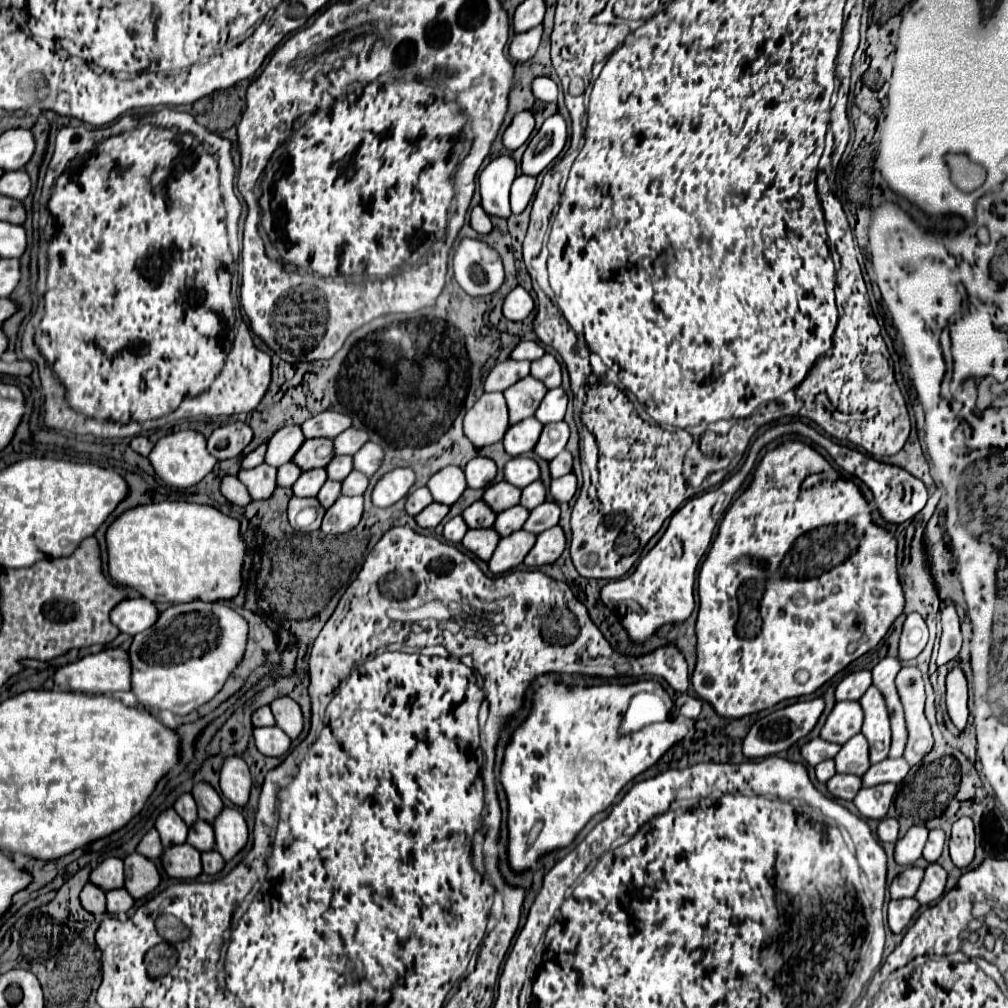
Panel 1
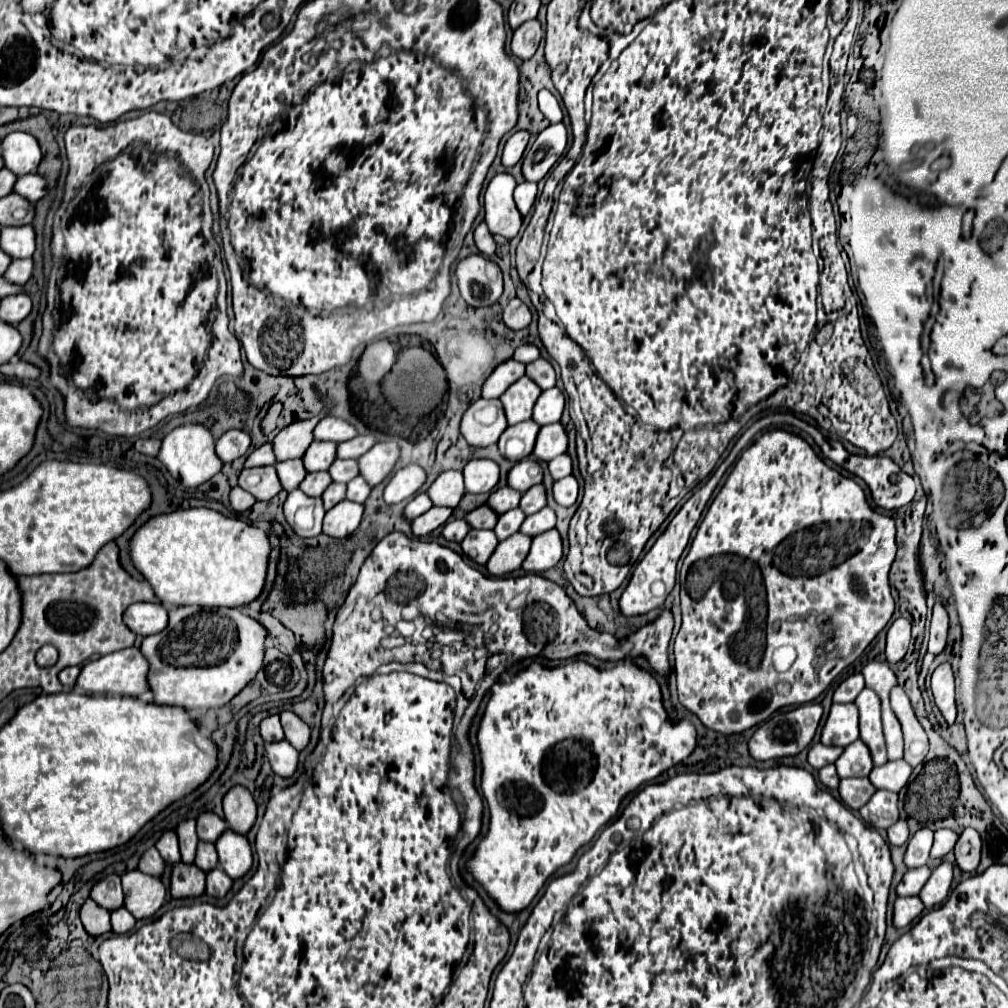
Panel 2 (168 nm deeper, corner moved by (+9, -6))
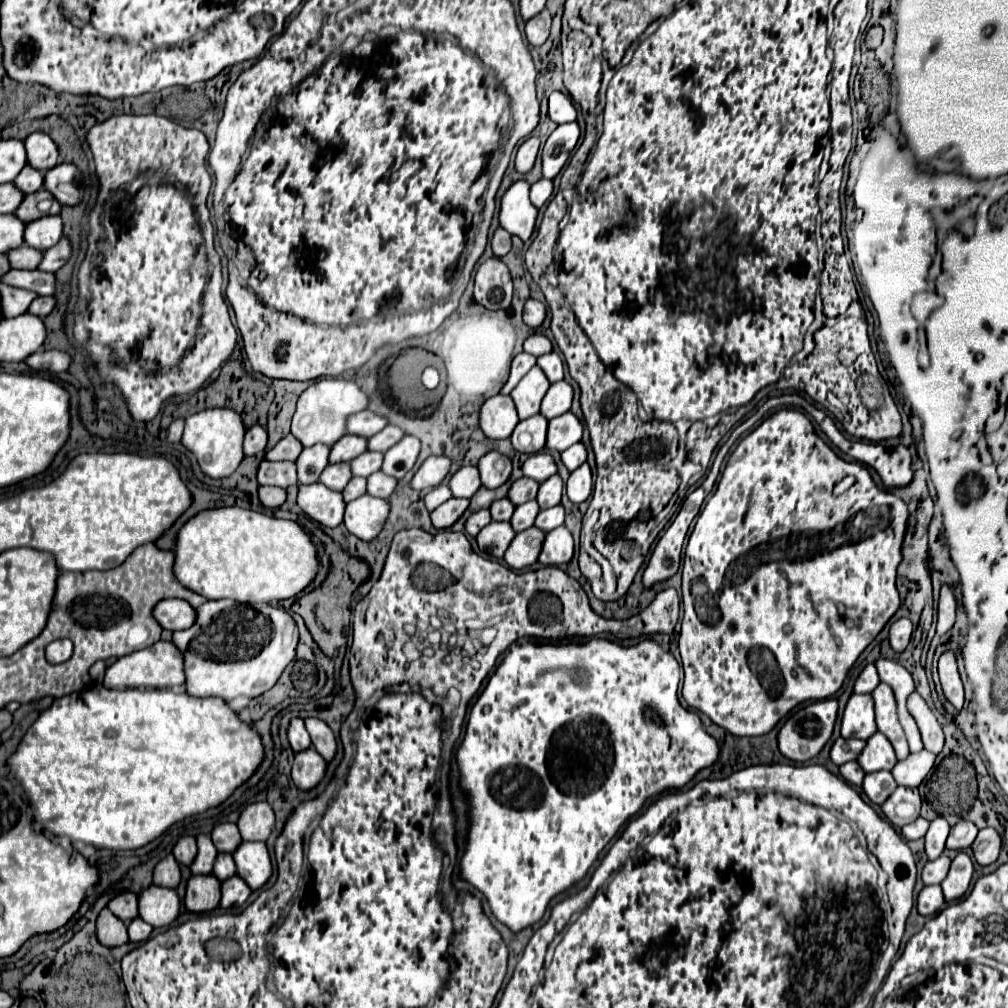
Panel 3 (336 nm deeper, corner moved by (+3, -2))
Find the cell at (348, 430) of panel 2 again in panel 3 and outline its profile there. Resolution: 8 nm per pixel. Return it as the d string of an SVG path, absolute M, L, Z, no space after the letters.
M371 410L359 412L357 416L349 418L349 434L357 434L357 436L373 436L377 432L381 432L385 426L389 424L389 420L385 416L379 416Z

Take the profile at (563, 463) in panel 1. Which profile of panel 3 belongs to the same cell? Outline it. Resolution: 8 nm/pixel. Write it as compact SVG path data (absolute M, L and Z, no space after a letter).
M577 442L571 448L567 448L565 452L561 452L561 458L563 458L565 466L573 472L575 468L579 468L587 460L587 448L585 448L585 444Z

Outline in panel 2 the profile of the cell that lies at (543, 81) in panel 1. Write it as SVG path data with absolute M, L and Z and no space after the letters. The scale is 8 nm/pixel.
M541 90L539 92L539 110L543 112L543 116L549 122L561 122L561 118L563 118L561 106L559 106L557 98L549 90Z

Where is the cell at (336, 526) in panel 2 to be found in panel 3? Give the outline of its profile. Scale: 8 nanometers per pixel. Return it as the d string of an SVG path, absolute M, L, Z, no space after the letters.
M365 494L347 504L343 522L351 534L355 534L365 542L371 542L383 530L389 518L389 510L391 506L387 500Z

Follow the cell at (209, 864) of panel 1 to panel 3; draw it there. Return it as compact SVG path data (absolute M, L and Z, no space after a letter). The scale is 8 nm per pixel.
M233 876L221 884L221 894L221 908L229 910L233 906L241 906L251 896L251 888L239 876Z

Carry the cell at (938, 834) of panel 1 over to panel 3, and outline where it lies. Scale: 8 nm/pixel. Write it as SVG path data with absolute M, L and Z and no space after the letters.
M959 820L953 828L951 828L951 834L947 838L947 848L951 850L965 850L973 844L973 840L977 838L977 832L979 828L969 822L969 820Z

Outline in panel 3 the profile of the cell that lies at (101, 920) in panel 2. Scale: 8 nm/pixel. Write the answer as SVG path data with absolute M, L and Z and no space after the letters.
M107 908L99 914L97 918L97 938L103 946L107 948L115 948L115 946L121 946L121 944L127 944L129 942L129 936L127 936L127 926L121 924L117 920L117 916L113 916Z

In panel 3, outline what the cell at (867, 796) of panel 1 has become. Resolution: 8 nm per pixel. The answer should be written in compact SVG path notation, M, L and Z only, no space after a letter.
M899 786L889 796L889 800L883 804L883 812L885 812L887 820L897 828L917 820L919 812L921 812L921 794L919 794L919 790Z

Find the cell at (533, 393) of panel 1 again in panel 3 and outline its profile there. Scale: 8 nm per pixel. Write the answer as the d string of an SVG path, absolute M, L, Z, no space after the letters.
M539 366L531 368L531 372L511 392L511 398L517 406L521 420L539 414L539 404L541 404L547 390L549 390L547 376L541 372Z

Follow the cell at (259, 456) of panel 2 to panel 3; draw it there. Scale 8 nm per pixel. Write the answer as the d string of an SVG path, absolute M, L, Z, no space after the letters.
M289 434L273 450L267 452L267 460L289 460L289 462L295 462L301 452L303 452L301 442L295 436Z

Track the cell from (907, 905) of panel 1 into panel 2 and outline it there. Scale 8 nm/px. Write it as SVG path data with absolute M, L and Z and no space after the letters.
M917 896L897 898L893 904L893 926L903 928L923 912L923 902Z

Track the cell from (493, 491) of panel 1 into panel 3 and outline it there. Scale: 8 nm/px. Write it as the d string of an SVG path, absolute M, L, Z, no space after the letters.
M523 476L523 478L519 478L517 482L513 482L513 486L511 486L511 490L509 490L509 500L513 500L513 504L519 506L519 504L523 504L523 502L535 500L537 490L539 490L539 482Z

